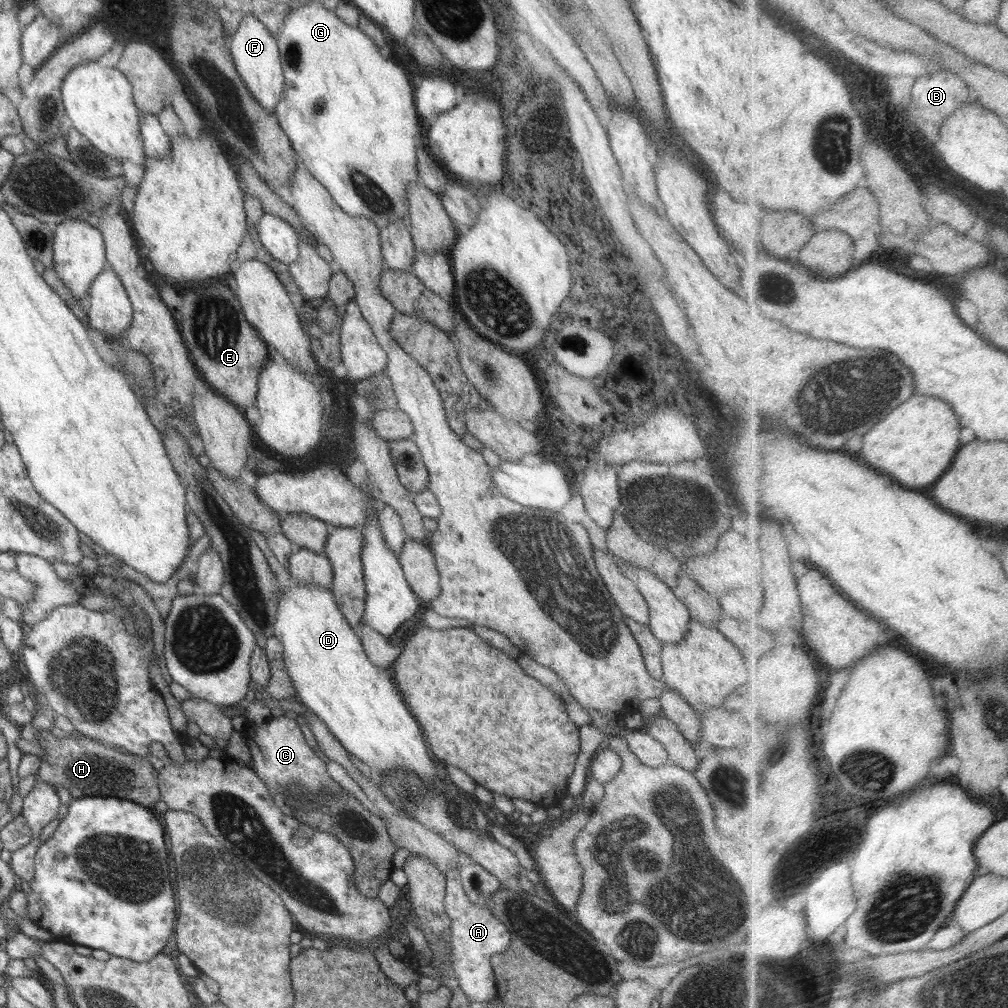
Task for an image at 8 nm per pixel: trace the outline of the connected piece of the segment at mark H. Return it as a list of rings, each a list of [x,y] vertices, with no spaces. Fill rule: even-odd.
[[[28,728],[27,730],[24,730],[27,734],[31,735],[31,739],[33,739],[33,734],[35,734],[34,740],[36,740],[36,743],[44,749],[44,756],[38,756],[38,759],[40,759],[40,768],[38,768],[36,774],[36,782],[44,782],[44,783],[50,783],[54,788],[67,788],[71,794],[72,797],[78,798],[83,796],[96,796],[96,797],[116,797],[124,800],[132,800],[132,802],[136,802],[136,804],[141,804],[142,806],[145,806],[146,808],[153,808],[154,804],[158,802],[158,800],[161,800],[160,796],[160,790],[158,786],[158,771],[152,767],[152,764],[145,758],[138,755],[133,754],[124,754],[123,752],[120,752],[118,749],[114,749],[113,747],[107,747],[106,745],[100,744],[98,741],[94,741],[92,739],[89,739],[88,737],[69,737],[69,738],[58,738],[56,737],[50,730],[30,730]]]

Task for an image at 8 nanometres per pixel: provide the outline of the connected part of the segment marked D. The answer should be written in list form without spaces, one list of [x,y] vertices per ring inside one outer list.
[[[295,583],[283,592],[278,592],[276,619],[274,619],[274,636],[283,647],[281,658],[292,679],[296,698],[312,710],[327,725],[328,730],[342,743],[348,754],[352,754],[368,764],[372,770],[374,781],[380,779],[382,771],[390,771],[392,767],[402,767],[420,775],[422,779],[441,782],[438,770],[434,768],[428,746],[424,742],[424,734],[420,724],[404,702],[401,692],[392,679],[391,670],[376,667],[366,656],[357,629],[350,626],[344,613],[336,605],[336,599],[328,587],[300,585]]]

